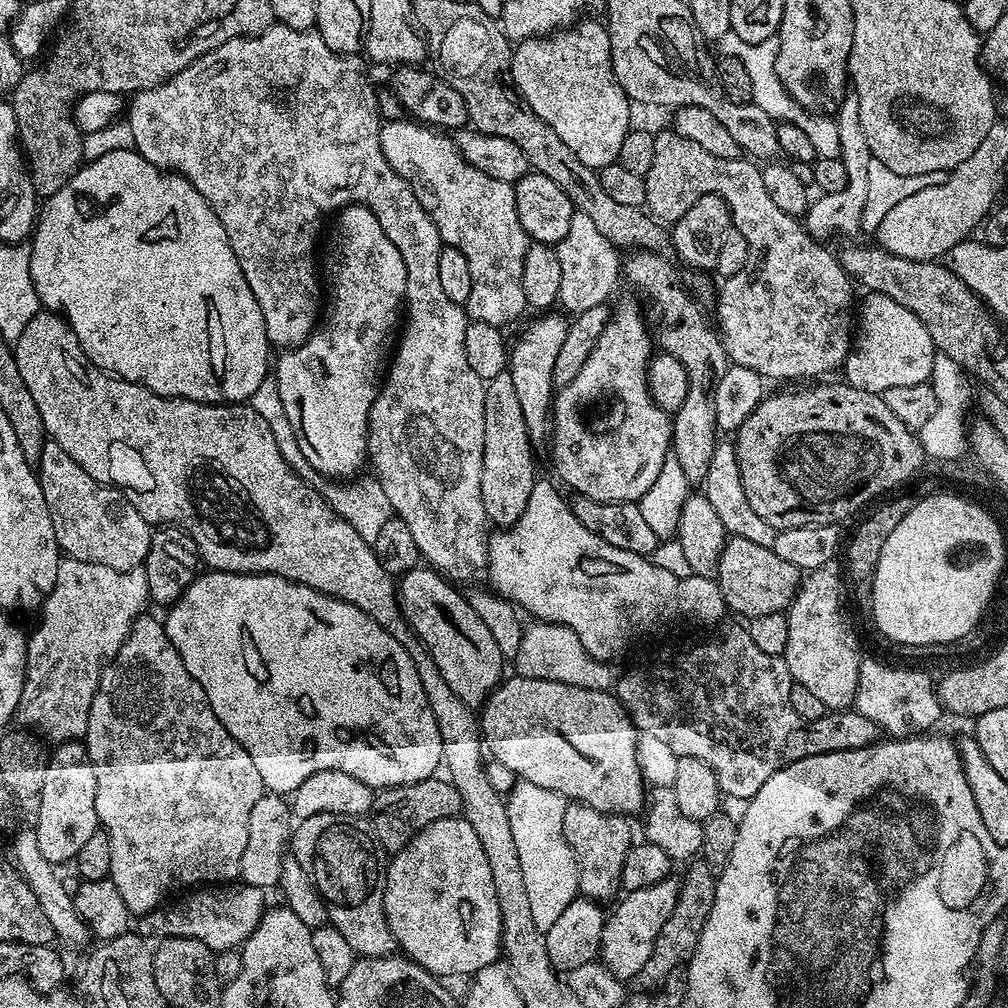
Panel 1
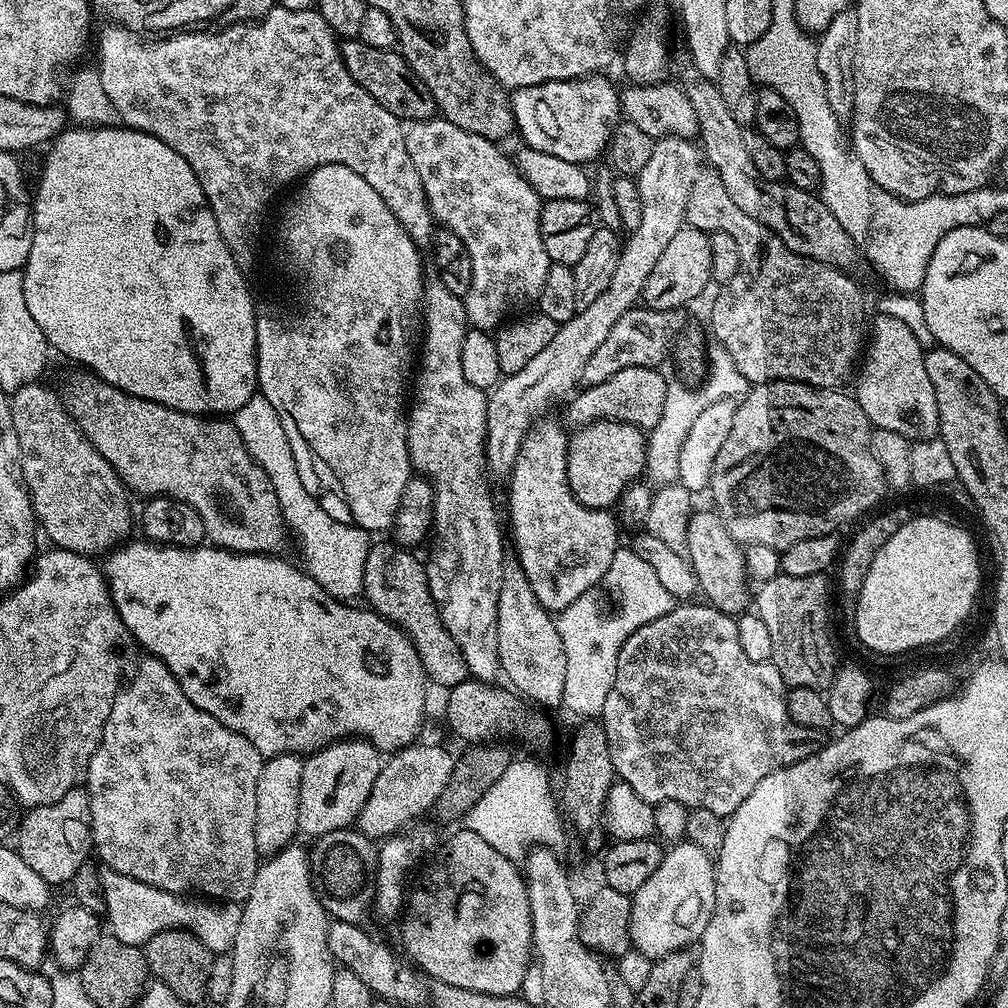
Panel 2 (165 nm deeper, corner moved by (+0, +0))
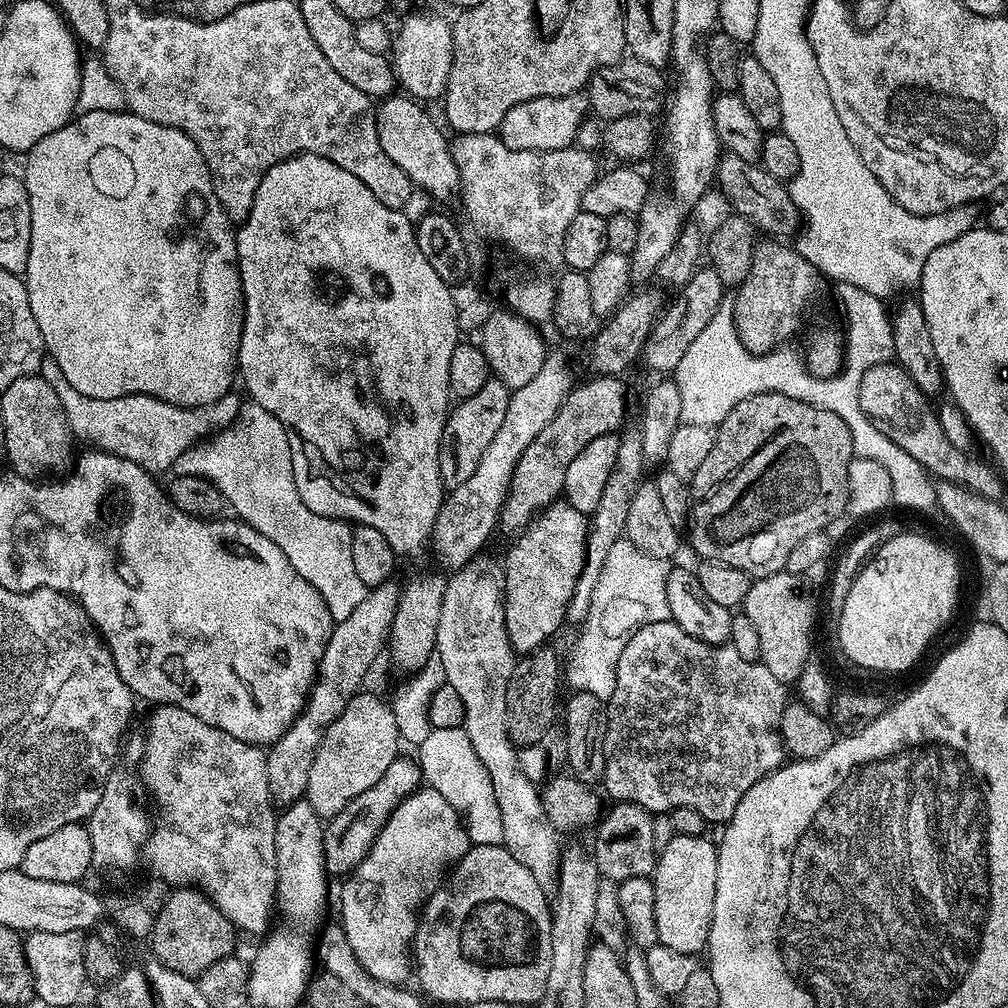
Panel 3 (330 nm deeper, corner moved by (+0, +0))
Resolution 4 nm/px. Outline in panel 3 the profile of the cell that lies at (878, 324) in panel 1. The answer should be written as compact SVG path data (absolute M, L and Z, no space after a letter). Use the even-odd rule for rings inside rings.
M892 363L874 365L867 370L859 388L859 405L864 416L870 417L876 423L876 429L886 434L896 446L902 447L910 458L923 466L931 477L949 480L952 484L965 487L967 490L984 496L991 495L992 486L1000 488L1004 482L1001 473L984 463L967 458L969 455L950 443L937 413L929 399L918 390L913 380L901 370L900 366Z

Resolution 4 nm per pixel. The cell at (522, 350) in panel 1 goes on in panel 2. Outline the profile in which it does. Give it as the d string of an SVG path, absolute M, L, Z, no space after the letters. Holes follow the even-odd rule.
M545 414L532 425L532 428L526 434L526 438L522 438L522 446L520 453L516 459L516 465L512 467L512 475L507 477L506 484L508 484L508 522L506 524L512 527L512 538L510 534L510 548L514 551L514 558L520 563L520 569L526 574L526 582L530 582L530 590L534 592L534 598L542 604L542 606L553 614L565 612L575 600L589 595L593 591L592 587L595 584L599 585L604 579L604 575L610 570L610 562L614 562L614 554L618 550L616 544L620 540L620 536L616 533L618 529L618 520L609 509L606 508L591 508L582 502L578 502L578 498L570 490L568 485L568 441L570 439L570 432L563 423L559 424L558 421L552 417L552 414Z

